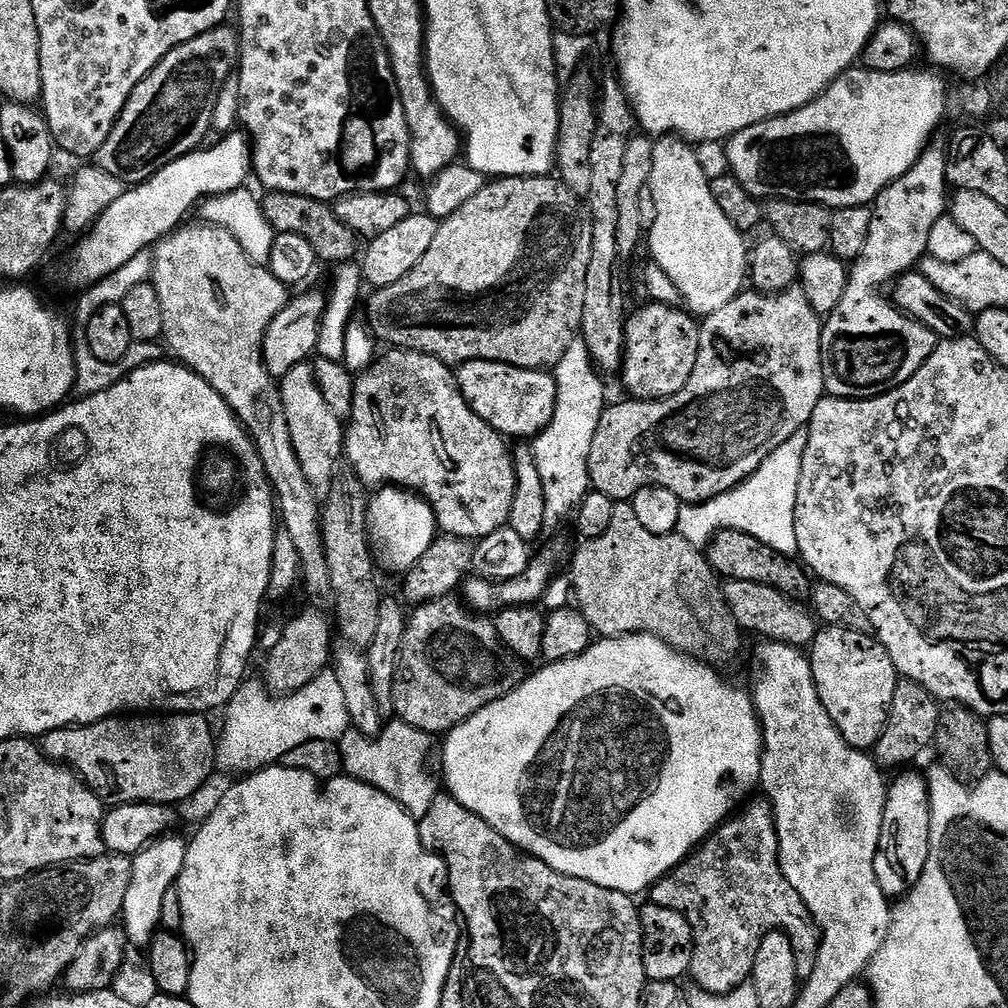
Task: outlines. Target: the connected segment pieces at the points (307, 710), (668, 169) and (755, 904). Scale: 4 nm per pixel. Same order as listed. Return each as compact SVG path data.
M325 670L317 674L302 690L292 692L288 696L277 696L268 691L259 679L245 679L232 699L223 709L224 733L218 736L218 764L221 769L236 774L251 774L262 768L276 766L281 763L284 754L304 742L314 742L315 739L338 741L350 728L346 714L346 698L342 695L342 686L338 686L336 673Z
M675 134L659 137L654 143L654 170L650 174L647 188L654 194L654 210L658 210L654 226L646 232L646 246L648 244L652 251L651 263L666 270L670 282L678 286L683 307L691 315L703 318L714 314L714 310L722 310L722 306L739 296L745 287L746 277L750 272L750 248L749 245L744 245L745 233L739 232L730 218L722 214L718 202L714 202L712 186L703 166L699 164L697 149Z
M752 798L731 818L724 821L692 855L657 880L650 889L651 903L678 910L692 927L692 971L695 987L701 992L725 996L728 992L749 983L752 967L758 954L758 946L766 934L782 930L790 938L796 955L796 974L801 981L814 974L816 959L820 953L820 930L816 927L806 902L786 882L780 865L780 847L776 829L776 809L767 798Z

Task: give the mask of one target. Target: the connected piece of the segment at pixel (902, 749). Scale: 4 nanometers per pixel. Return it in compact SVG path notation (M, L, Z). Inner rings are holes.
M897 679L894 702L890 702L886 726L874 749L874 759L881 769L903 769L911 765L908 764L911 760L918 759L927 748L931 749L936 743L941 711L941 705L930 694L930 690L926 690L926 686L913 680Z

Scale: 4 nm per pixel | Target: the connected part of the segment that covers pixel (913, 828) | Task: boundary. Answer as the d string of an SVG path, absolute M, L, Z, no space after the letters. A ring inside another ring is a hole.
M904 770L899 773L896 781L887 785L888 797L886 798L886 810L882 818L882 830L880 831L880 849L874 858L874 870L878 878L878 886L882 886L884 895L889 898L903 898L911 892L913 886L922 878L922 870L926 870L926 858L930 858L930 818L932 807L930 806L930 794L928 793L928 781L923 775Z

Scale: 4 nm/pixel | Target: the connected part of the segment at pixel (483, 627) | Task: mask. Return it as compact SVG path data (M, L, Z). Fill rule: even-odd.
M455 595L431 600L413 612L408 616L394 678L399 719L424 732L447 734L520 684L522 662L498 638L495 623L487 615L474 614Z

